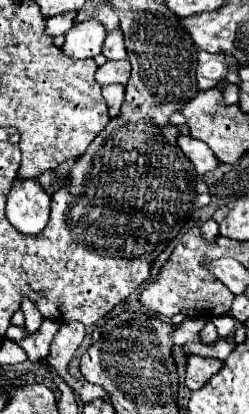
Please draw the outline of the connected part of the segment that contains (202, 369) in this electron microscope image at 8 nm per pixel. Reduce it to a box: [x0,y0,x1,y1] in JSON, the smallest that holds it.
[185,356,223,390]

